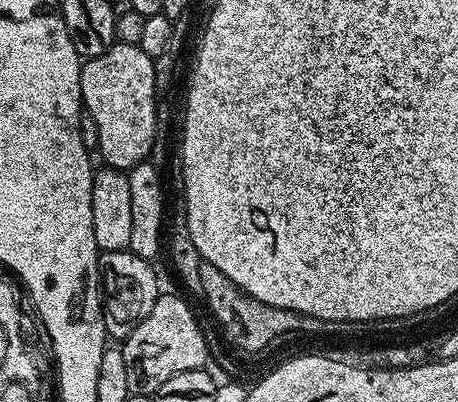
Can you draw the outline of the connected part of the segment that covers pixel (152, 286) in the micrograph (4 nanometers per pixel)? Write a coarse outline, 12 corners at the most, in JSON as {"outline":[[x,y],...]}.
{"outline":[[97,259],[110,339],[128,338],[159,297],[150,259]]}

